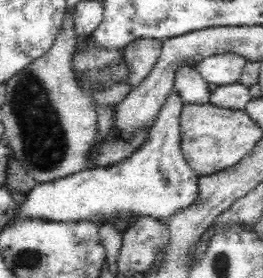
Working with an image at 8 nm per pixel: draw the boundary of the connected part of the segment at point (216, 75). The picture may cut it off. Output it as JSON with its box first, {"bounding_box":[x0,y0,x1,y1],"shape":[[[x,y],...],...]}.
{"bounding_box":[195,53,246,87],"shape":[[[218,53],[197,62],[195,67],[207,84],[218,87],[237,83],[246,62],[237,53]]]}

